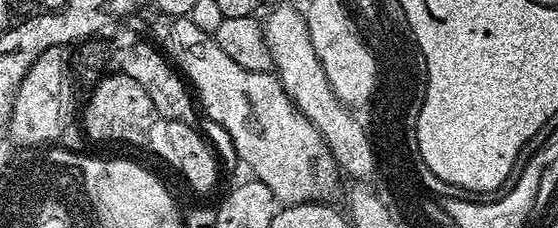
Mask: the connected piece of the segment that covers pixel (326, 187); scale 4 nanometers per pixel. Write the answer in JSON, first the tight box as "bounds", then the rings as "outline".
{"bounds":[170,17,343,205],"outline":[[[188,17],[175,18],[170,24],[170,29],[170,43],[175,53],[178,54],[179,64],[177,63],[177,66],[181,74],[196,92],[196,99],[201,110],[203,112],[206,110],[207,117],[212,122],[219,123],[226,130],[226,135],[230,138],[235,153],[250,166],[249,174],[259,179],[264,185],[268,185],[268,189],[272,189],[275,200],[282,205],[329,204],[334,201],[334,198],[342,191],[343,176],[340,174],[338,162],[332,157],[316,125],[312,125],[312,121],[308,121],[308,117],[304,117],[304,113],[296,109],[296,105],[288,97],[277,74],[270,71],[249,71],[236,65],[236,61],[232,61],[232,57],[228,57],[228,53],[224,53],[224,49],[216,45],[213,34],[200,29],[200,25],[196,25],[196,21]]]}

